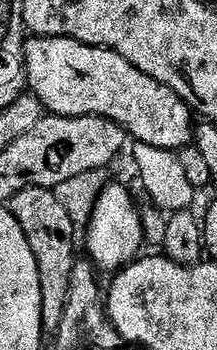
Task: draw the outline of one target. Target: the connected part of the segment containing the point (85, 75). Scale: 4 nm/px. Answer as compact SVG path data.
M32 36L30 40L23 46L23 58L27 64L27 89L35 96L35 98L43 104L44 110L48 114L56 117L104 117L113 123L117 123L132 138L135 137L140 142L140 146L148 149L169 149L178 151L186 149L193 141L193 124L191 125L191 117L193 118L193 110L180 99L176 93L169 87L165 87L161 83L157 83L157 79L153 79L149 75L145 75L141 71L137 71L137 67L133 67L133 63L129 63L121 55L117 55L111 49L102 49L100 45L86 45L80 41L74 41L68 37L36 37Z

